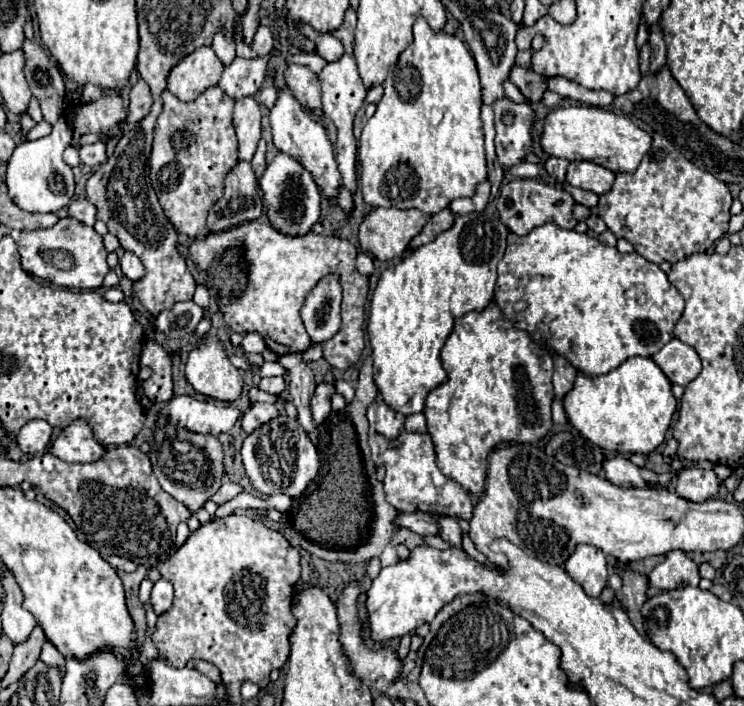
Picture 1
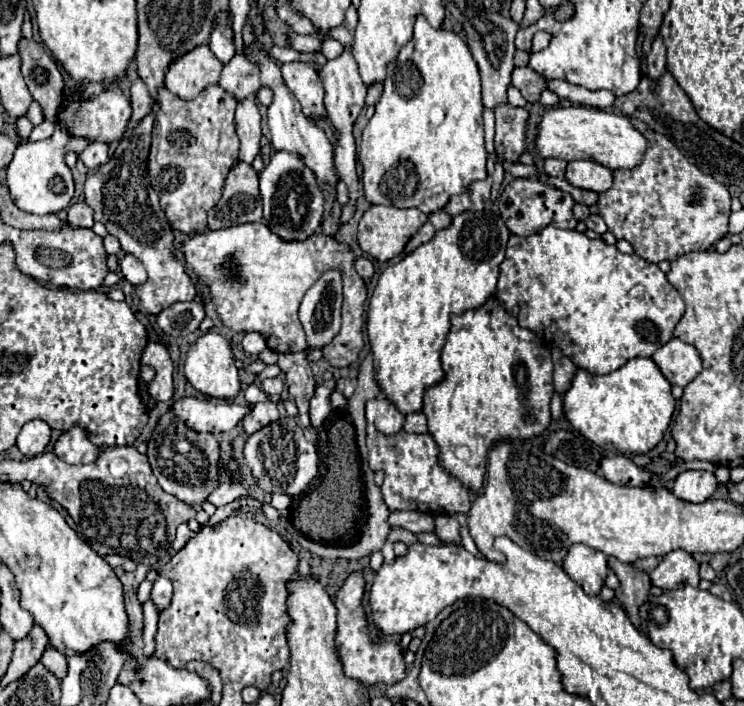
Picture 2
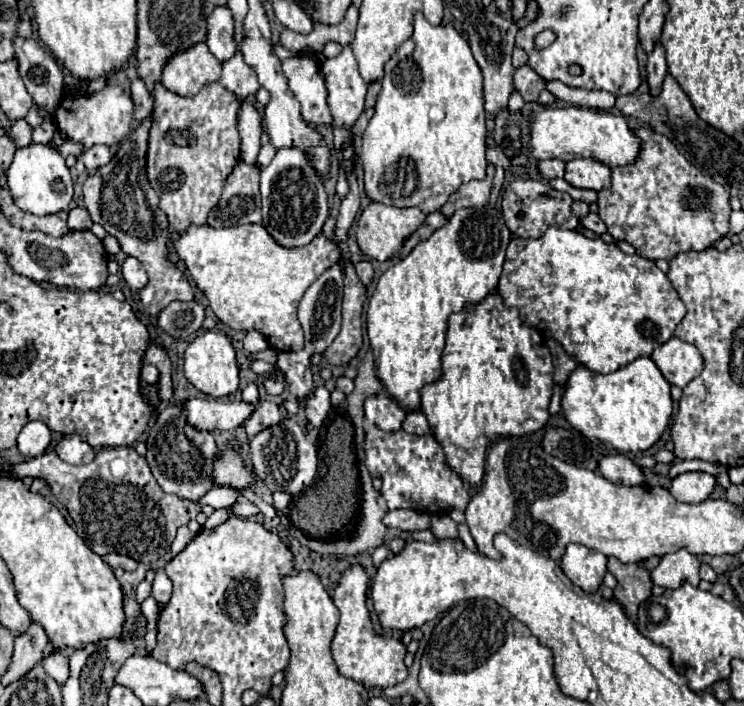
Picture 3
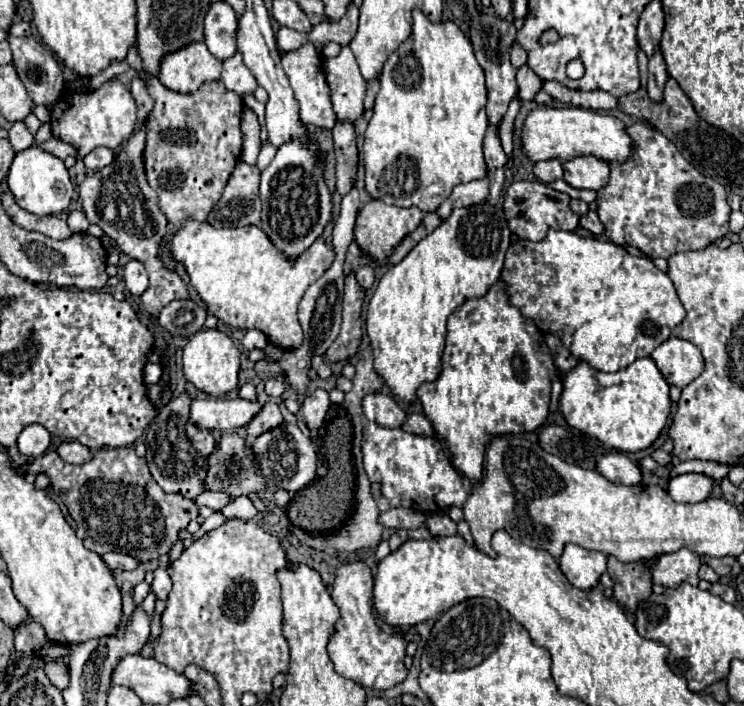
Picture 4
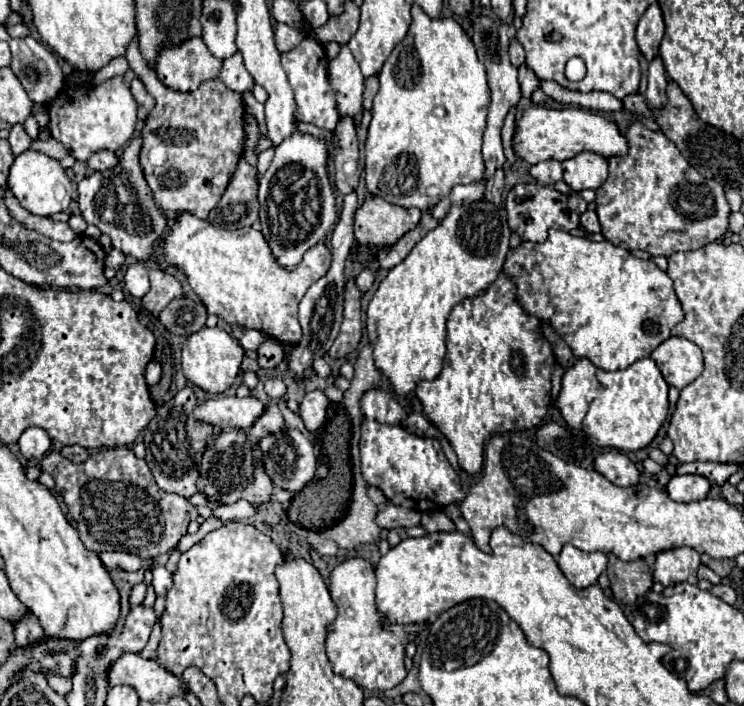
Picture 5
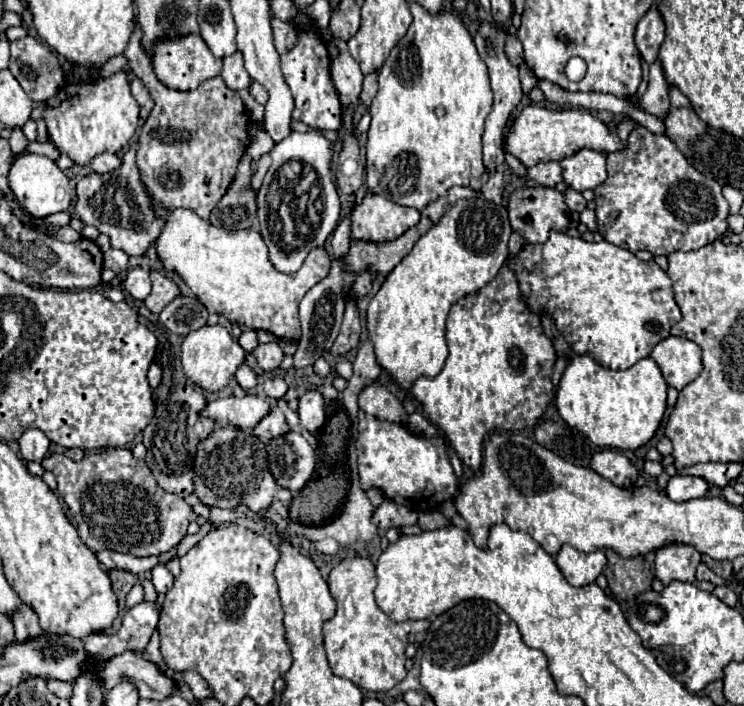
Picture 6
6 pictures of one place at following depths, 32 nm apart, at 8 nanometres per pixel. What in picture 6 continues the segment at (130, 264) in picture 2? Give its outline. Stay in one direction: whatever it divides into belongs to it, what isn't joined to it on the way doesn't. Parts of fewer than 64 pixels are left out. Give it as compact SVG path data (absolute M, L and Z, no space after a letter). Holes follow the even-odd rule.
M134 266L128 270L126 278L124 278L124 288L136 298L136 300L144 300L150 294L150 278L148 272L142 266Z

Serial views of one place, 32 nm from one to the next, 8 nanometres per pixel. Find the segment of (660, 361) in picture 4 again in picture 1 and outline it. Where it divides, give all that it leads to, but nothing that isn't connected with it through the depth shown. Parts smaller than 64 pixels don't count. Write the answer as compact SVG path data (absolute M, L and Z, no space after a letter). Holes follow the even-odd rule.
M672 338L660 352L652 356L652 360L662 368L672 384L680 386L692 382L702 370L698 352L692 346L680 342L678 338Z

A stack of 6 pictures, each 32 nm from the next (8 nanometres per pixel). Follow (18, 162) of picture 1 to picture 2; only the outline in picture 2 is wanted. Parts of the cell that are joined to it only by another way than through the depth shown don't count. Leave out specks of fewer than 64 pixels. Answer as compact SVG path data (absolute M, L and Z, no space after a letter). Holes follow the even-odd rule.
M56 122L54 134L46 140L24 142L16 148L12 162L8 164L6 184L14 204L30 214L54 214L66 210L74 196L74 180L72 172L64 162L64 146L70 140L70 132Z

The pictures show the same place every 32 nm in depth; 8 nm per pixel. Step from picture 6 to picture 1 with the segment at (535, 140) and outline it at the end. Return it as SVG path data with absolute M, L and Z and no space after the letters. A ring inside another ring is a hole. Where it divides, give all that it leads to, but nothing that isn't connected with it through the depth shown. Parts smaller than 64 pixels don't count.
M564 106L548 114L542 134L542 148L548 156L566 160L590 160L612 172L634 172L642 156L652 150L652 136L628 116L598 106Z

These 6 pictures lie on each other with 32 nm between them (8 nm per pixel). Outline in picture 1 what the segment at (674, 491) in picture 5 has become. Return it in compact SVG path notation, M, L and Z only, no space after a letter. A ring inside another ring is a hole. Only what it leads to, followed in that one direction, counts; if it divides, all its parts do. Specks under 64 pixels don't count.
M686 468L678 476L676 492L692 502L704 502L718 494L720 490L720 478L714 474L714 470L704 468Z

